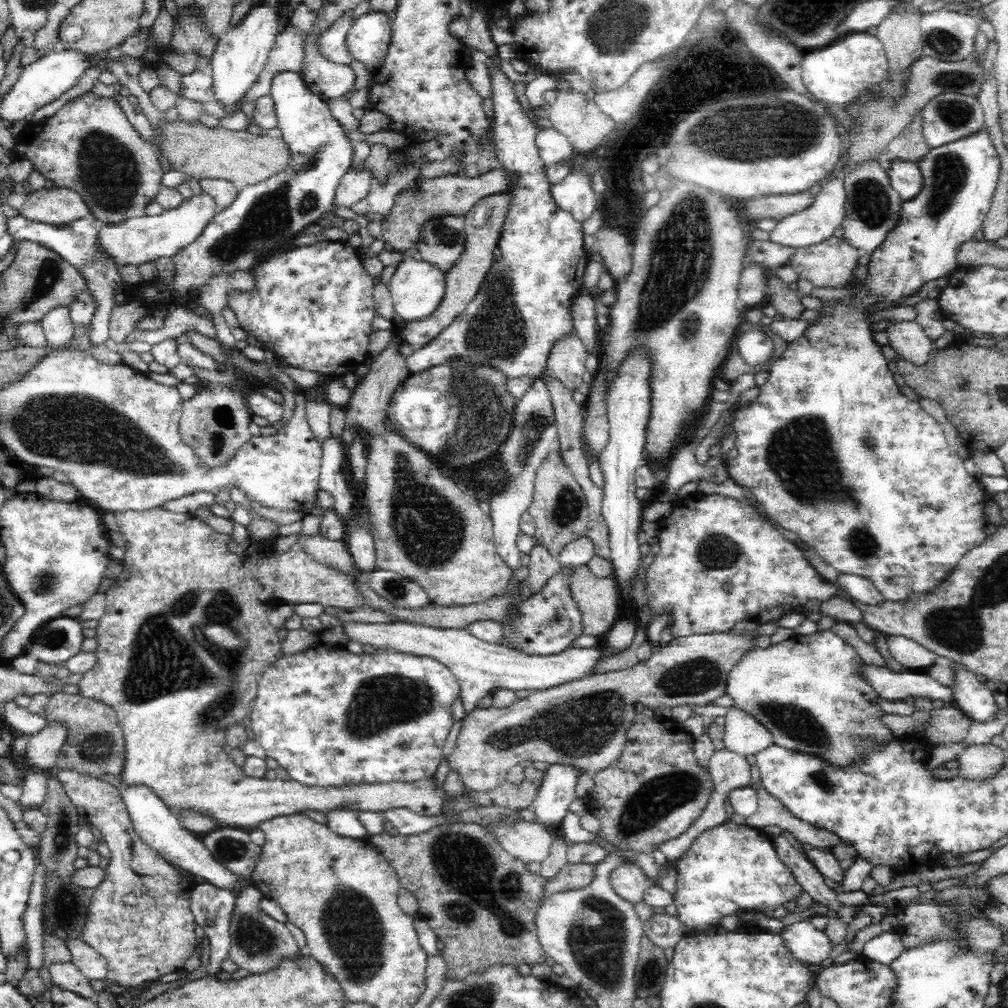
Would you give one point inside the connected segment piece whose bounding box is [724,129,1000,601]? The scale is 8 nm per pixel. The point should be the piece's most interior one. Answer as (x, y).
(830, 414)

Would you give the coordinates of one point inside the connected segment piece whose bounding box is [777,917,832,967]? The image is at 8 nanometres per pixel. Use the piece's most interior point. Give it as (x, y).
(810, 946)

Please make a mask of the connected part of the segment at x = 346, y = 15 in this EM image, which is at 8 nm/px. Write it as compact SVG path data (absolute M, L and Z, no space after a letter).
M354 8L350 10L342 10L338 18L319 36L317 47L321 50L328 60L335 64L350 65L353 60L351 52L346 46L346 37L353 22L356 18L353 17Z

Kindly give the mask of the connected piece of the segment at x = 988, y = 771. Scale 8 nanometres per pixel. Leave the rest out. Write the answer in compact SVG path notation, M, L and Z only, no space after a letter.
M988 743L981 745L965 745L965 749L958 756L960 762L960 776L964 779L980 780L990 779L1003 768L1005 751L1000 747Z

